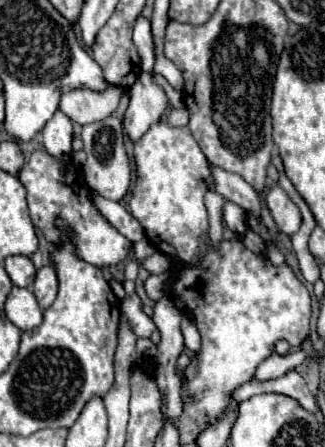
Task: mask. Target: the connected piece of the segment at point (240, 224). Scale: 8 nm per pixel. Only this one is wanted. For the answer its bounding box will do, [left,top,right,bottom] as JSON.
[223,201,247,237]

